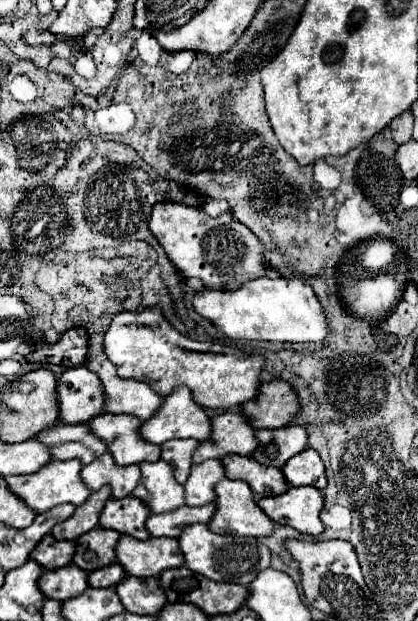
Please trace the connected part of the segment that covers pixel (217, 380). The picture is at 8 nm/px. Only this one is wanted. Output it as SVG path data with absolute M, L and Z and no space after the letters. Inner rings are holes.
M147 307L143 311L125 311L121 315L117 315L107 333L105 333L105 355L109 357L109 361L117 367L117 375L119 377L133 377L139 379L141 377L159 393L159 395L169 395L173 393L173 389L185 385L191 389L193 399L201 405L201 407L209 407L209 409L233 409L243 405L245 401L253 401L253 397L257 397L257 385L261 385L261 371L265 367L265 357L263 355L221 355L221 353L209 353L209 351L191 351L187 349L187 339L185 335L181 335L163 315L163 311L159 307Z

